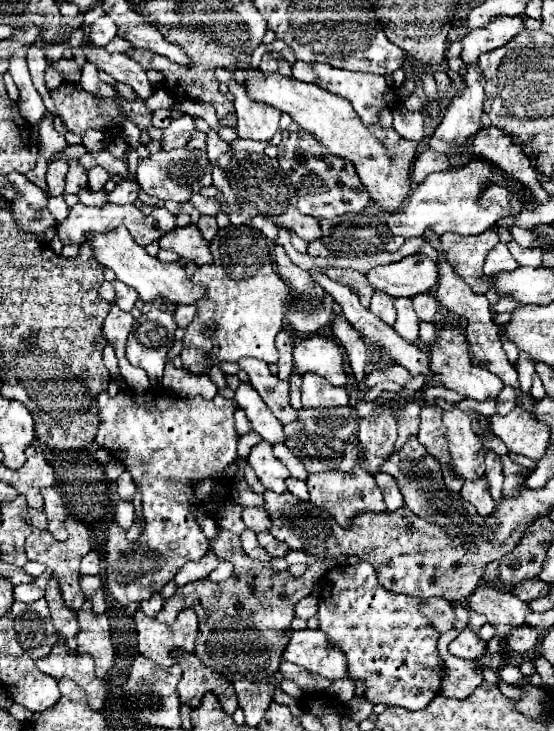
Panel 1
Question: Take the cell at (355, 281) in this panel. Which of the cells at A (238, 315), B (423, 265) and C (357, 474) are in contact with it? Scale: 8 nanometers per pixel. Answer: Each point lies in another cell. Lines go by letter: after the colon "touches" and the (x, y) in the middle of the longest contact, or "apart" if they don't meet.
A: apart
B: touches (368, 281)
C: apart

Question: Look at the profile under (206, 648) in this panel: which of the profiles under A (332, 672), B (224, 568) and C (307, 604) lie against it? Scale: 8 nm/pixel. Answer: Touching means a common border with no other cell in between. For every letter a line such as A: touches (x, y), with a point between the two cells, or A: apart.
A: touches (284, 646)
B: touches (228, 577)
C: touches (299, 601)

